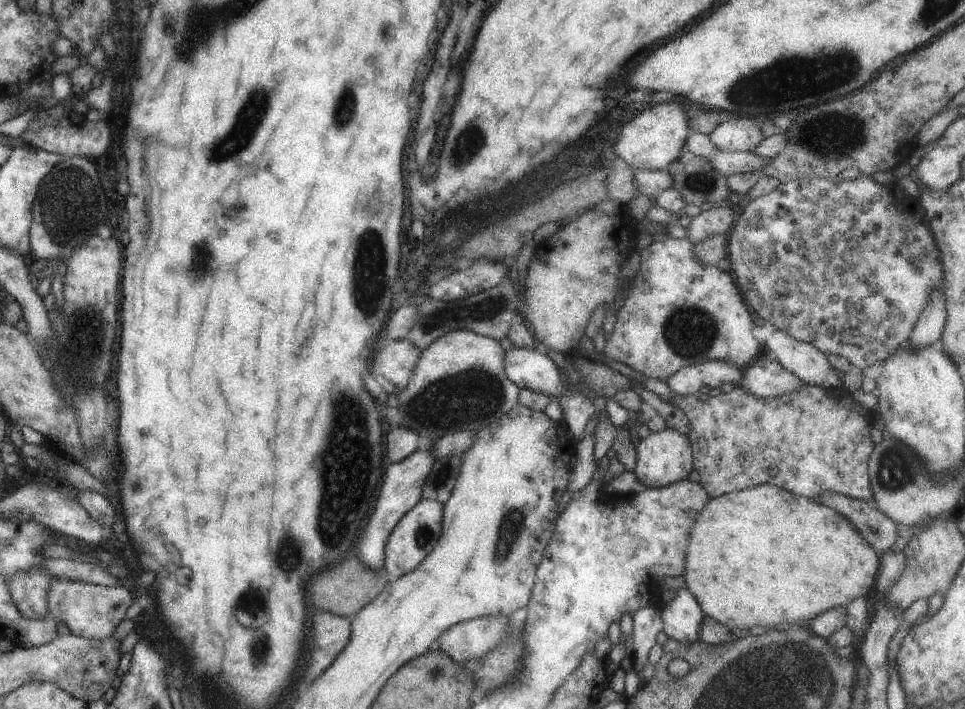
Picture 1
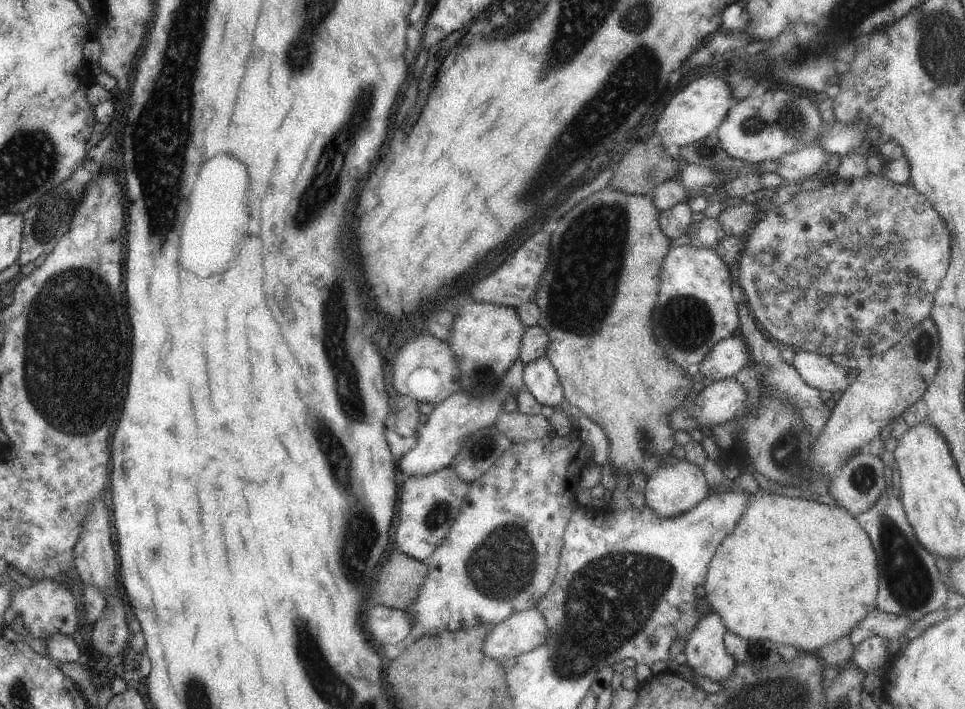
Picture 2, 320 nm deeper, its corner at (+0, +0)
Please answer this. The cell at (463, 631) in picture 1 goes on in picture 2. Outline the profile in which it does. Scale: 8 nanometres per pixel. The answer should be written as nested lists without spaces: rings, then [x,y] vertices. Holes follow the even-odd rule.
[[[531,607],[494,624],[485,635],[482,649],[489,658],[501,662],[541,645],[547,633],[548,628],[540,612]]]

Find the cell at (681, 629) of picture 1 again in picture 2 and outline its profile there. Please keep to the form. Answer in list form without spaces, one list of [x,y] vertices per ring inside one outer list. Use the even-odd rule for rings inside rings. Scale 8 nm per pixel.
[[[713,612],[701,617],[692,628],[682,652],[686,658],[686,665],[694,674],[721,683],[734,671],[736,660],[724,649],[723,644],[723,637],[727,631],[721,619]]]

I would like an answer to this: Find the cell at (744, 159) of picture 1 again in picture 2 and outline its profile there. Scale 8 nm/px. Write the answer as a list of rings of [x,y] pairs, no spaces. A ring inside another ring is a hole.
[[[811,143],[799,150],[785,153],[777,159],[778,174],[785,183],[799,183],[811,179],[828,160],[828,154],[819,144]]]

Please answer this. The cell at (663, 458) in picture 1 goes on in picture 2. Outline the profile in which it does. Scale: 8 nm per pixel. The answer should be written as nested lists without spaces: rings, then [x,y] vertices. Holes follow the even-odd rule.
[[[680,456],[680,462],[663,463],[650,475],[647,475],[644,487],[644,504],[658,517],[672,517],[692,509],[707,498],[709,487],[705,483],[703,472]]]

